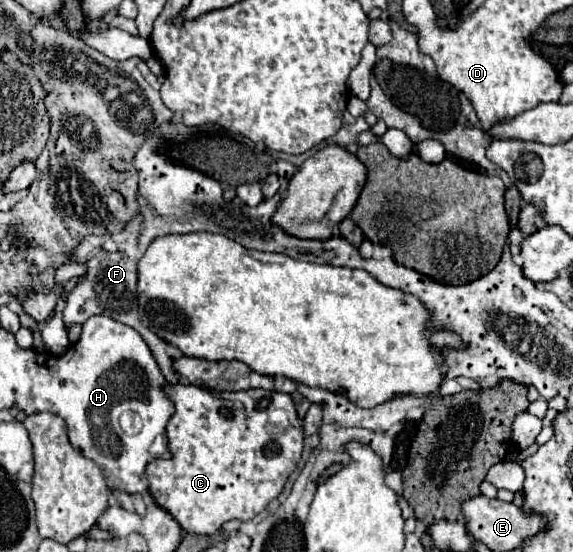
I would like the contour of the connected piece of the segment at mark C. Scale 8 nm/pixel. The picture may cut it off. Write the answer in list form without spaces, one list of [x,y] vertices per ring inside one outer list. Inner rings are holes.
[[[167,384],[167,394],[177,408],[165,430],[173,456],[147,464],[149,492],[155,502],[191,534],[213,536],[229,520],[253,520],[283,492],[289,474],[301,460],[305,434],[291,396],[267,390],[219,392],[193,384]]]

